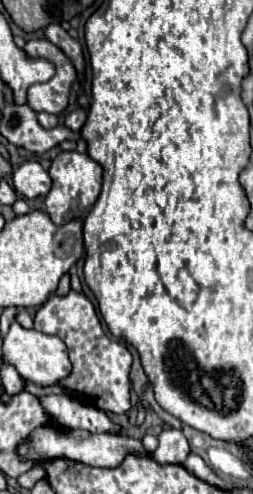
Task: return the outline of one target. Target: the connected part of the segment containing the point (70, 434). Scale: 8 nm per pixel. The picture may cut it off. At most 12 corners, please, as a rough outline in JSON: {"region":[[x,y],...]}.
{"region":[[38,428],[22,458],[70,458],[114,468],[146,454],[130,436]]}

